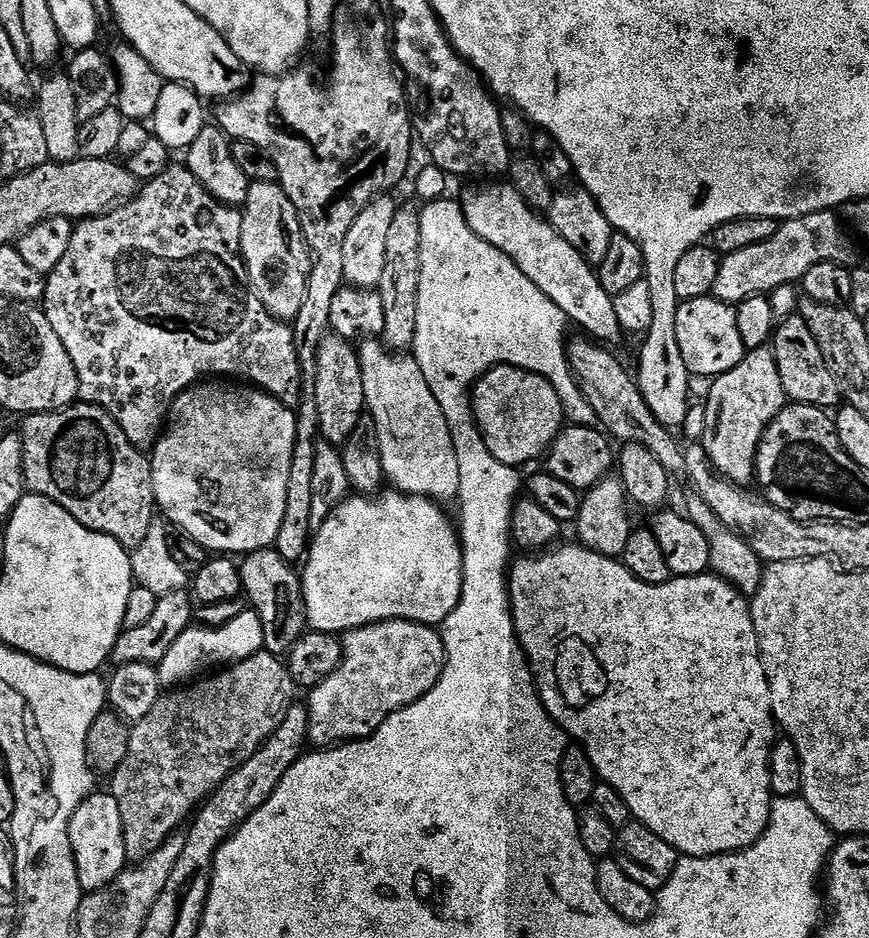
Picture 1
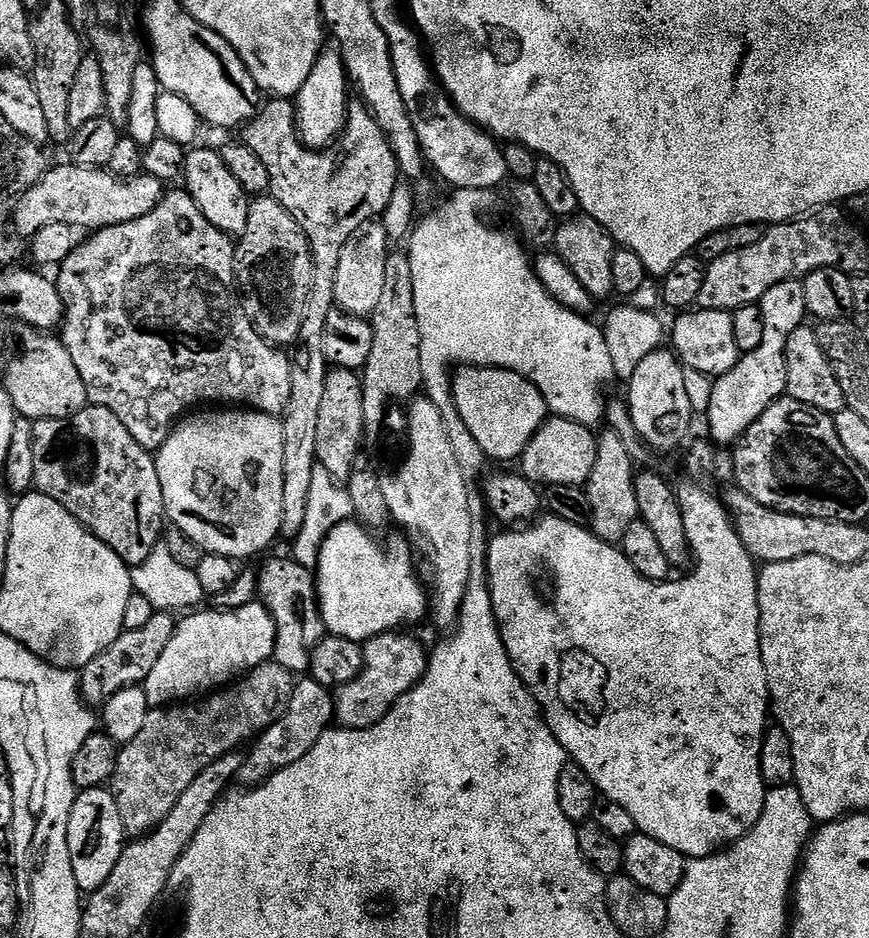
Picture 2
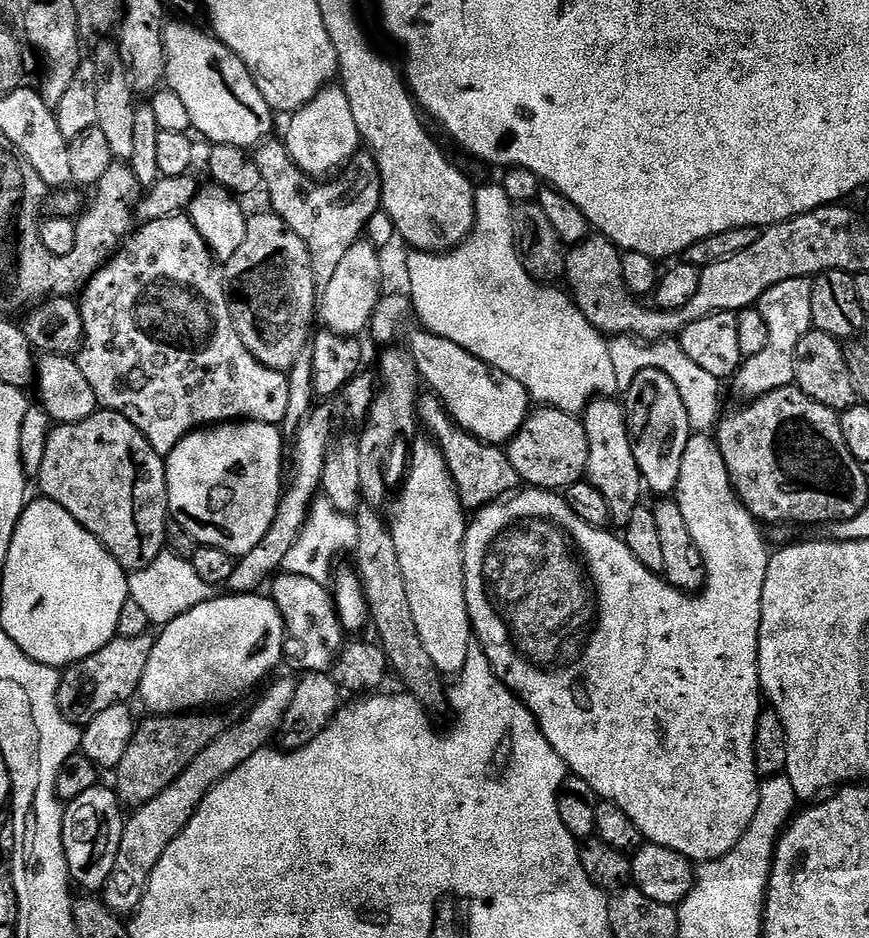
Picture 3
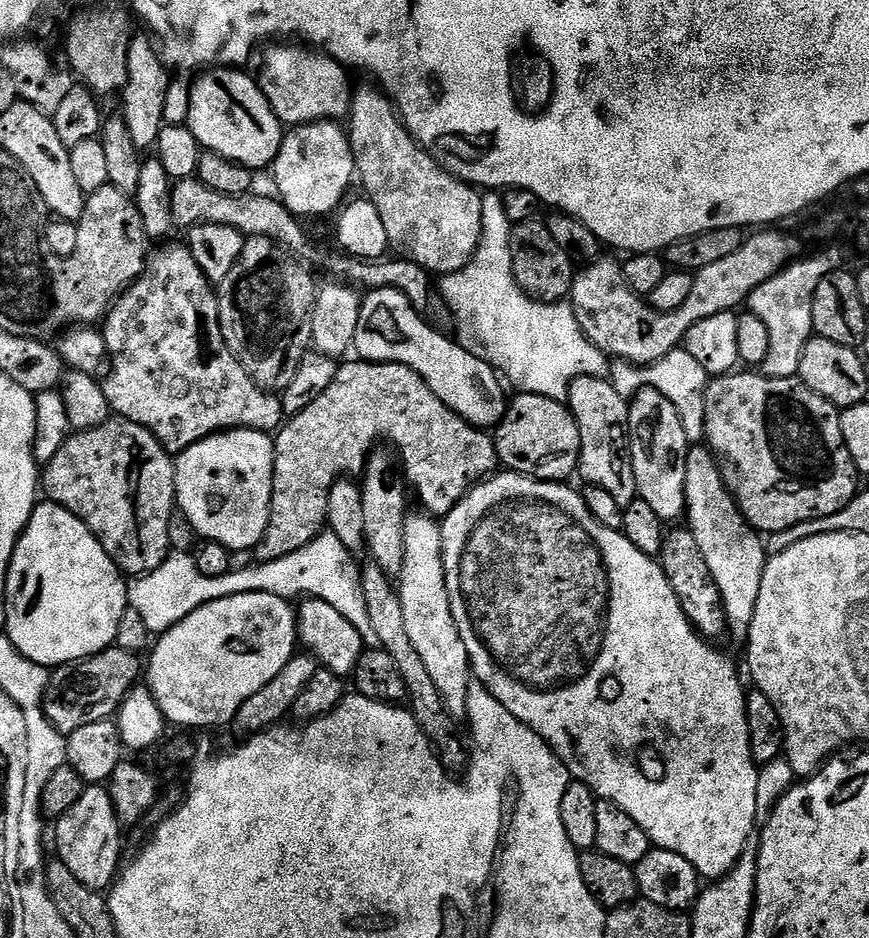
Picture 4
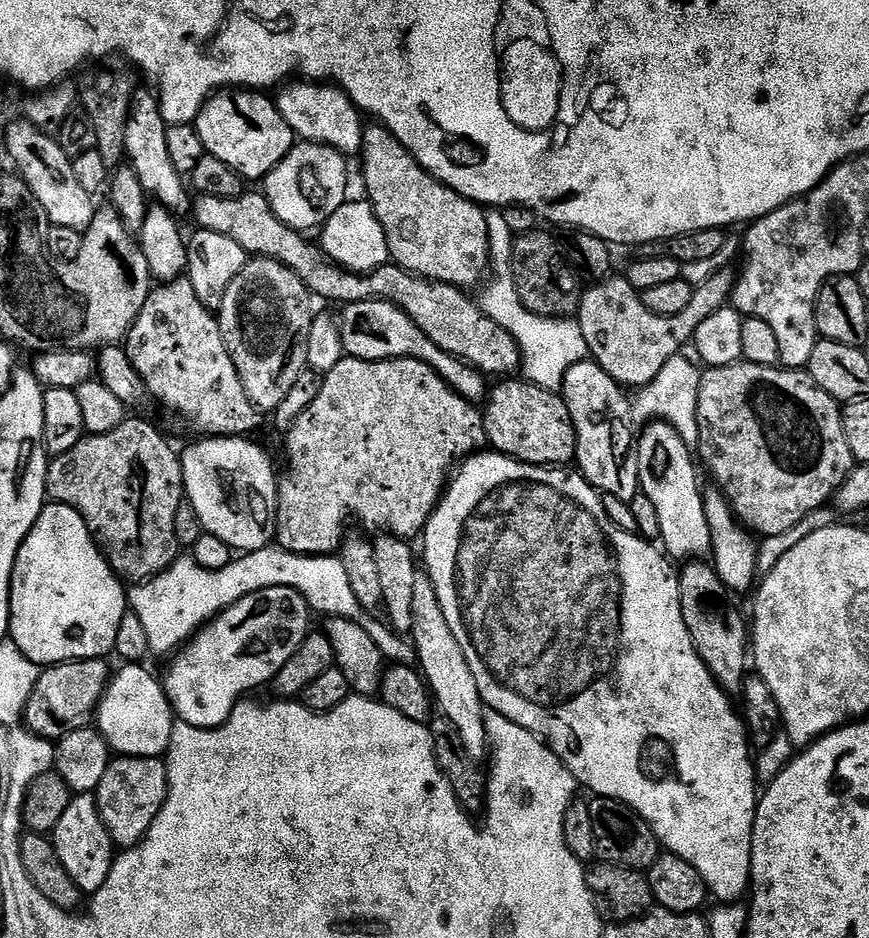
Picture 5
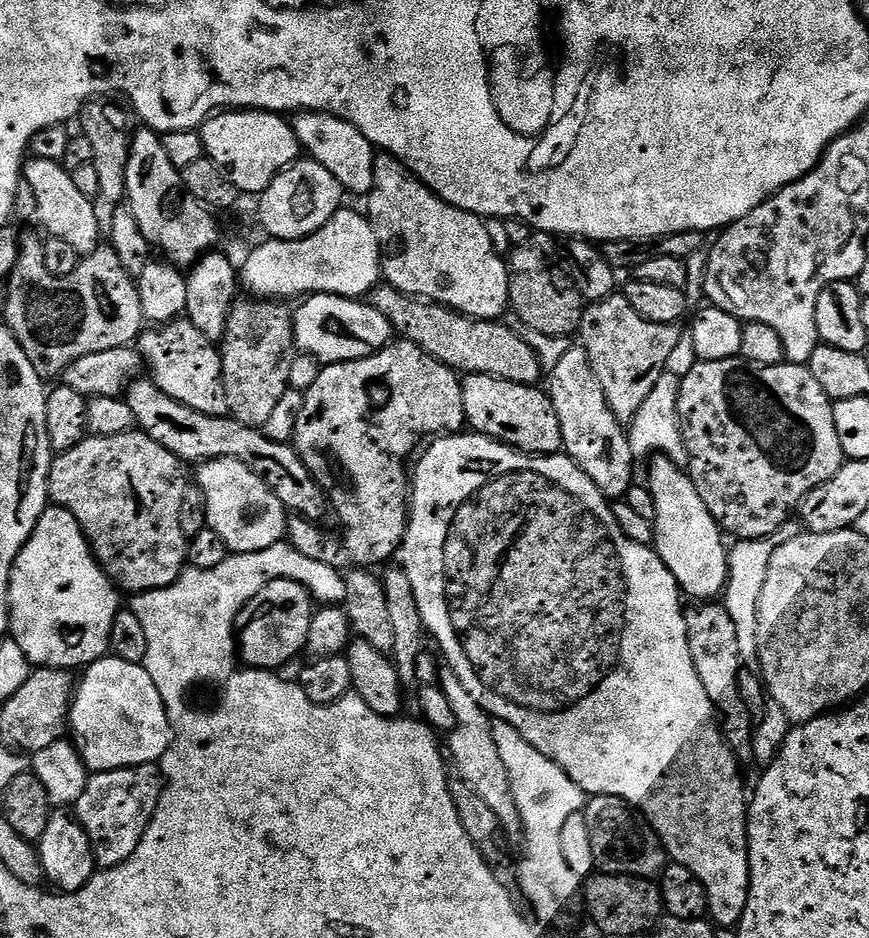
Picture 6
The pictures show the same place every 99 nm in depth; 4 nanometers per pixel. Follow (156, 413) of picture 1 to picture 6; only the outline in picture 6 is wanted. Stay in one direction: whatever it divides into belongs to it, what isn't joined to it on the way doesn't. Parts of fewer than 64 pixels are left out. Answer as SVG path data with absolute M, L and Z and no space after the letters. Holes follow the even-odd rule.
M181 318L167 326L144 330L138 337L138 351L152 367L151 379L170 398L211 416L227 416L228 394L224 389L224 367L220 361L221 349L198 330L191 320Z

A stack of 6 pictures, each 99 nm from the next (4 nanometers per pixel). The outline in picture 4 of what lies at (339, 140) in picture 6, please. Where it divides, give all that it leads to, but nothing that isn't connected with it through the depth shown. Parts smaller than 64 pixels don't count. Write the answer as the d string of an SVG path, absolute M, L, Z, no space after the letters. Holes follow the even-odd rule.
M308 46L300 47L304 48L274 49L265 58L264 69L258 72L260 89L266 94L281 125L336 122L347 117L352 106L354 88L353 85L348 85L349 73L344 65L323 51L313 50Z

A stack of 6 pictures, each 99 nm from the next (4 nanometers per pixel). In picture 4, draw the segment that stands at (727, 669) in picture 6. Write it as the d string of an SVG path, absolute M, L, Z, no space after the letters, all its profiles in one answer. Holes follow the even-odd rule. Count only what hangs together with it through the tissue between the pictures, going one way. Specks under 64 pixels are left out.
M683 527L676 528L673 532L669 531L665 535L664 544L660 548L658 557L660 566L664 569L674 594L680 600L684 616L703 639L709 642L716 642L716 639L723 632L727 633L729 631L728 615L724 612L720 591L710 574L707 558L702 554L691 527Z

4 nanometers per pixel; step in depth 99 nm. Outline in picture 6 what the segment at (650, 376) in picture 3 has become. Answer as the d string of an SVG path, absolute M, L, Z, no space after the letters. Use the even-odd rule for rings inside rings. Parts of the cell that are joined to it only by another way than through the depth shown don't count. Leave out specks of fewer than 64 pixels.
M656 454L647 461L648 480L646 486L654 498L654 551L660 555L662 562L674 574L676 583L680 585L685 597L693 596L696 602L712 602L728 587L728 548L725 533L718 521L706 510L706 502L702 502L702 494L694 486L692 477L675 460L666 455Z

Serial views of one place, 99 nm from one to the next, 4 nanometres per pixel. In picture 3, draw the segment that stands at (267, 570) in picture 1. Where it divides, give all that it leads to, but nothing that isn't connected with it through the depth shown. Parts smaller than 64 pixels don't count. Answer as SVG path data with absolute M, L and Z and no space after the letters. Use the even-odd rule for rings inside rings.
M280 574L271 584L270 598L284 619L286 639L283 663L289 664L296 674L328 672L340 657L340 650L346 643L346 633L336 613L333 593L325 585L314 582L314 578L301 576Z

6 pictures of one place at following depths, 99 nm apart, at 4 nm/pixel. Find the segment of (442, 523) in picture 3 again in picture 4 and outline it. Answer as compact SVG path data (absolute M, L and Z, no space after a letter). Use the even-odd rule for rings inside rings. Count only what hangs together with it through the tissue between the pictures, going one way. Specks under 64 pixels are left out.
M409 515L404 522L404 568L398 574L398 595L402 602L404 629L414 642L422 666L434 678L434 686L445 701L463 701L470 691L470 665L466 642L454 622L448 601L448 586L444 580L444 545L440 524L431 515Z

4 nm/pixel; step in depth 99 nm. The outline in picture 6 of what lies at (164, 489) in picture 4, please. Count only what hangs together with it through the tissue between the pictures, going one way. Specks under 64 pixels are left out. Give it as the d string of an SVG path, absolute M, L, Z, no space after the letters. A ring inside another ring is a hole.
M139 430L113 436L89 435L78 442L78 446L53 459L48 475L51 503L74 514L92 548L92 555L121 593L139 594L168 588L188 564L189 538L182 530L182 506L190 481L184 468L185 461Z

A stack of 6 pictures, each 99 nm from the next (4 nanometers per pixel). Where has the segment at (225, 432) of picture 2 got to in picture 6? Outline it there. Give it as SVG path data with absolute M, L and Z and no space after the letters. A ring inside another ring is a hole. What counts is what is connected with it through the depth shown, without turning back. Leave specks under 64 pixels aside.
M227 456L226 458L201 463L199 468L200 481L198 481L198 487L204 495L205 508L208 511L207 527L212 528L221 536L222 542L226 542L229 553L266 550L266 546L274 546L285 539L290 519L289 513L286 511L283 502L269 488L268 483L258 473L253 472L244 461L231 460Z

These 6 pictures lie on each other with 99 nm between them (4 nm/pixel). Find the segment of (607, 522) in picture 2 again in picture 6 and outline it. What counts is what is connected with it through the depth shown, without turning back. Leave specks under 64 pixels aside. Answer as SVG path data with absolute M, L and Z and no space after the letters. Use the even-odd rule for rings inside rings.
M568 347L566 354L562 354L558 366L551 368L550 376L552 376L552 388L550 387L552 405L562 426L563 451L590 477L594 486L598 486L598 490L604 496L627 497L628 489L634 484L632 480L634 457L628 441L628 432L614 414L614 410L610 410L606 394L602 390L602 382L598 382L594 366L590 366L590 358L584 347Z

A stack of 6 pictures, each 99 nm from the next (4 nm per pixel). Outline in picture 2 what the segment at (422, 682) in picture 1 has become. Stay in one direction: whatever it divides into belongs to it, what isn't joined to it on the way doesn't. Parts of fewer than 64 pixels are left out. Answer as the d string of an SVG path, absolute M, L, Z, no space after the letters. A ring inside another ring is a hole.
M403 631L383 632L380 636L370 638L363 645L364 669L354 678L354 682L346 682L334 692L334 720L342 728L369 728L374 726L411 688L415 688L424 679L428 670L429 653L412 636L403 636Z

